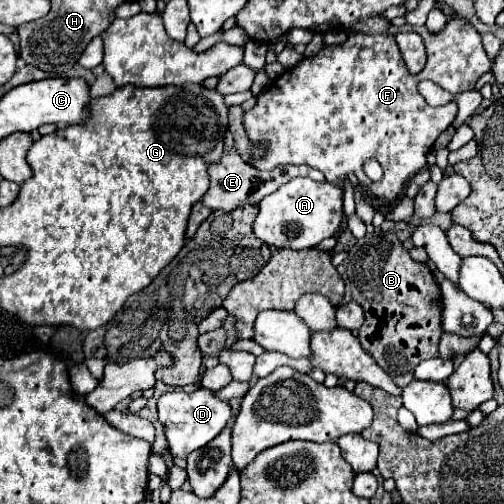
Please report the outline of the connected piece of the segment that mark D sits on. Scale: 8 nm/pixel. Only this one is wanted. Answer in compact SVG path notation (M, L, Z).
M203 387L193 393L185 393L185 391L165 393L159 399L157 407L159 407L159 421L163 423L165 435L169 441L169 453L173 457L181 457L181 459L187 459L187 455L191 451L203 447L211 439L215 439L231 419L229 403L217 399L213 395L213 391L203 389Z

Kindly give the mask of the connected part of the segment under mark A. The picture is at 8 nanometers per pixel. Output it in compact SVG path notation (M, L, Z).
M295 177L271 195L259 201L259 213L253 233L271 247L309 249L319 241L333 237L343 221L343 189L333 183L319 183L307 177Z

